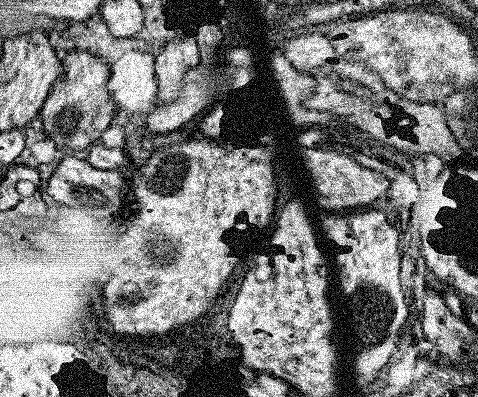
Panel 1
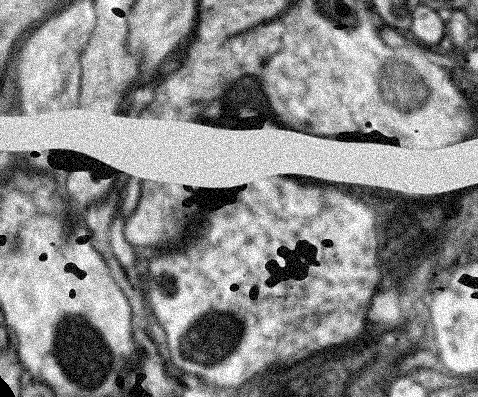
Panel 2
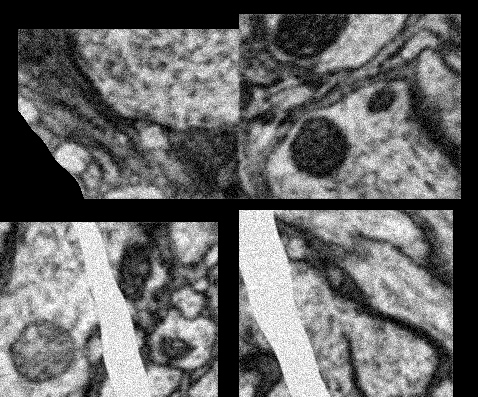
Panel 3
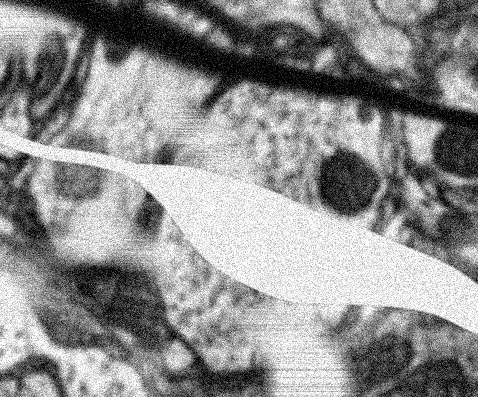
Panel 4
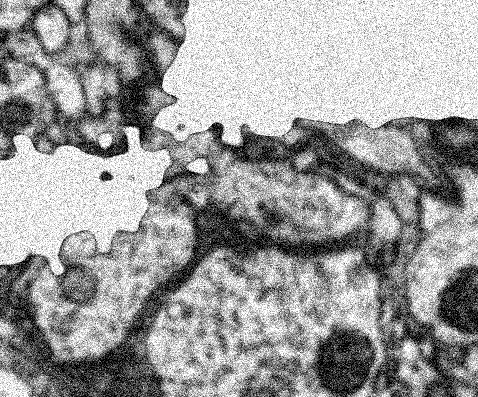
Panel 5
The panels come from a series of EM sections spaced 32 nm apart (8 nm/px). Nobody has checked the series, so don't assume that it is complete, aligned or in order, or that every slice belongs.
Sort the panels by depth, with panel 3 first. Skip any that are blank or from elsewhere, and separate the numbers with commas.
3, 2, 4, 5, 1

